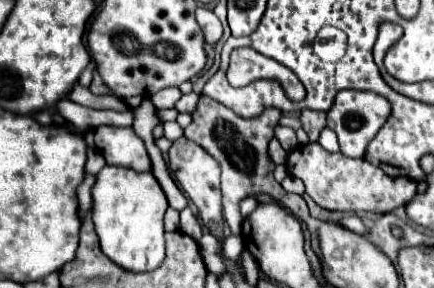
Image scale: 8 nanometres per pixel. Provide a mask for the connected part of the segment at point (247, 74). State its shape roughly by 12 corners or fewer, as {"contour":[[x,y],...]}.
{"contour":[[238,48],[230,56],[228,80],[246,86],[276,78],[290,94],[304,92],[290,68]]}

